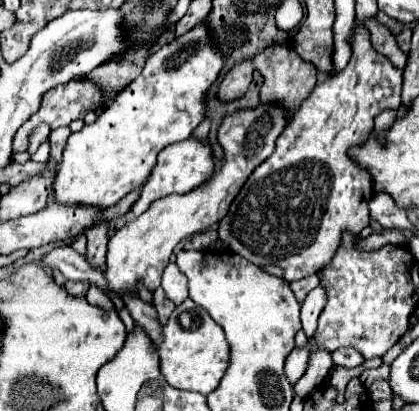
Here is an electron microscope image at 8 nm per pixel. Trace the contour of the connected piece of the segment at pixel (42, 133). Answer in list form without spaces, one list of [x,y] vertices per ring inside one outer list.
[[[38,125],[38,127],[32,131],[28,153],[30,153],[30,155],[34,155],[34,153],[38,151],[38,147],[48,139],[48,135],[50,135],[50,127],[48,127],[48,125]]]

